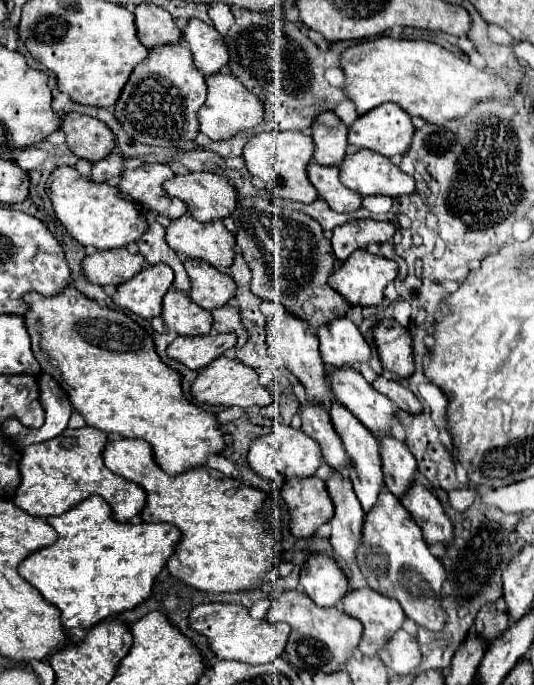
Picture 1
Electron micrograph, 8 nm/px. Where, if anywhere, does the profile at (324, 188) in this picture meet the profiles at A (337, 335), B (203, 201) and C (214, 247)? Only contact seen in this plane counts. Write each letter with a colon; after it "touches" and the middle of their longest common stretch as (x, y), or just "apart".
A: apart
B: apart
C: apart

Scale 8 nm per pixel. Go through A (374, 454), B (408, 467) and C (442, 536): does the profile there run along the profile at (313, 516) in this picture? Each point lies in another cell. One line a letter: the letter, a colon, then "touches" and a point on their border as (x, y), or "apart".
A: apart
B: apart
C: apart

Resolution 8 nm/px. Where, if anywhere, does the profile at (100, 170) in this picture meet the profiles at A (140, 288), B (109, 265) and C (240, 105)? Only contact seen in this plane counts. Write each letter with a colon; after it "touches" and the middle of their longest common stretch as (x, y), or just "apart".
A: apart
B: apart
C: apart

